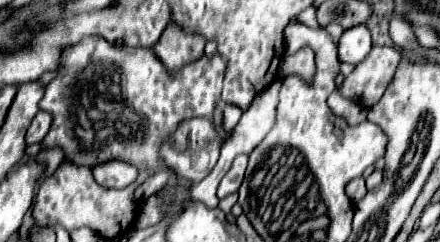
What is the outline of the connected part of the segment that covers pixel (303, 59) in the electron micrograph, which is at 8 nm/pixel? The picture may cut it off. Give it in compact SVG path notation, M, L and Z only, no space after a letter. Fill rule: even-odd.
M302 47L294 55L284 57L282 67L284 67L284 73L288 73L288 75L296 73L296 75L300 75L304 79L310 79L314 75L314 69L316 69L314 51L308 49L308 47Z

